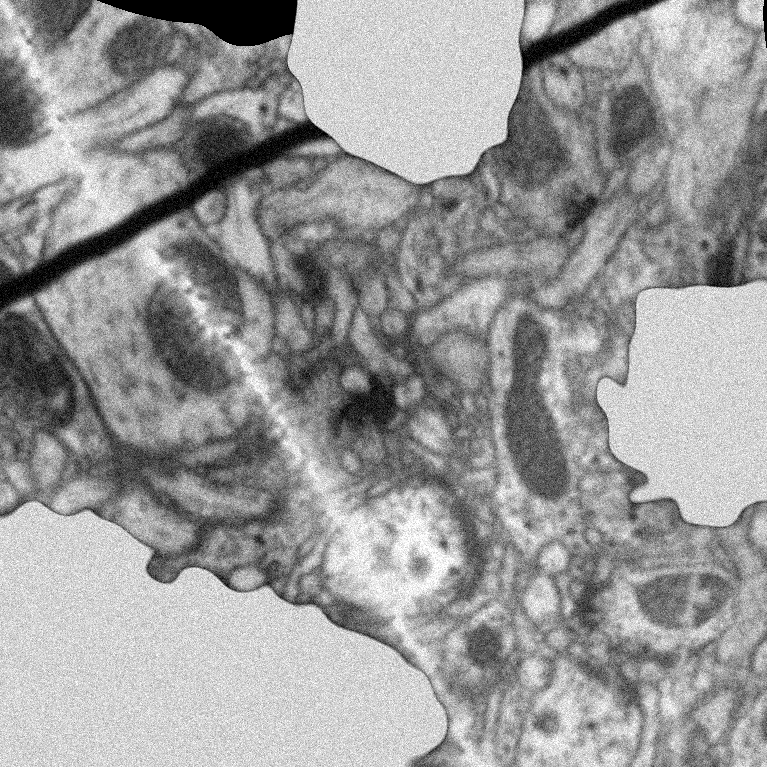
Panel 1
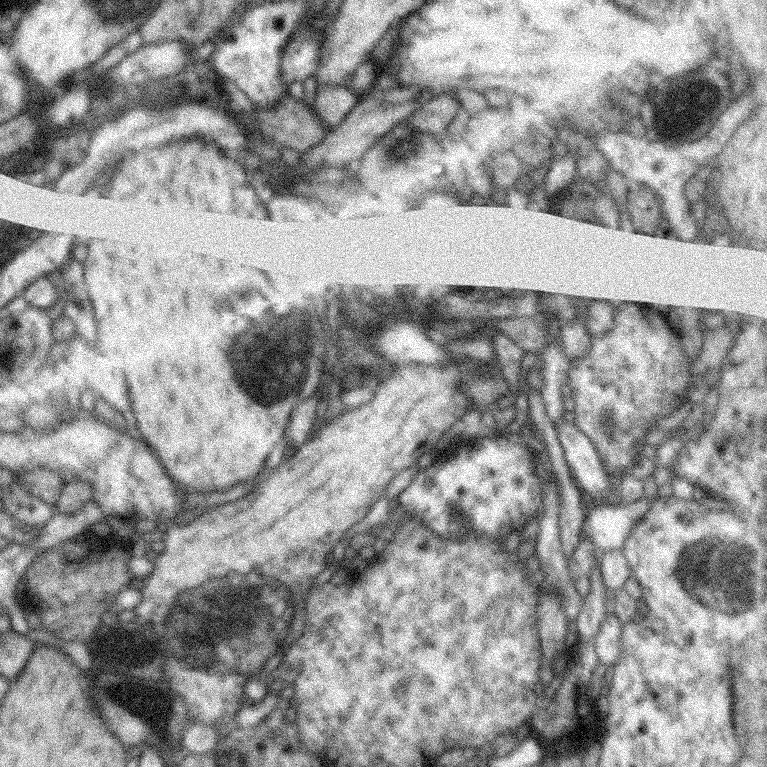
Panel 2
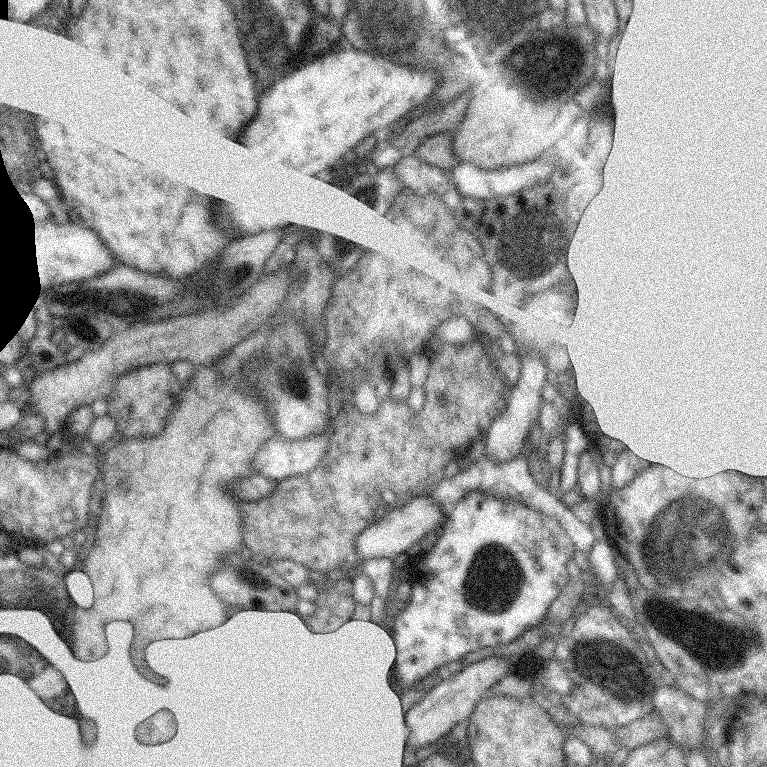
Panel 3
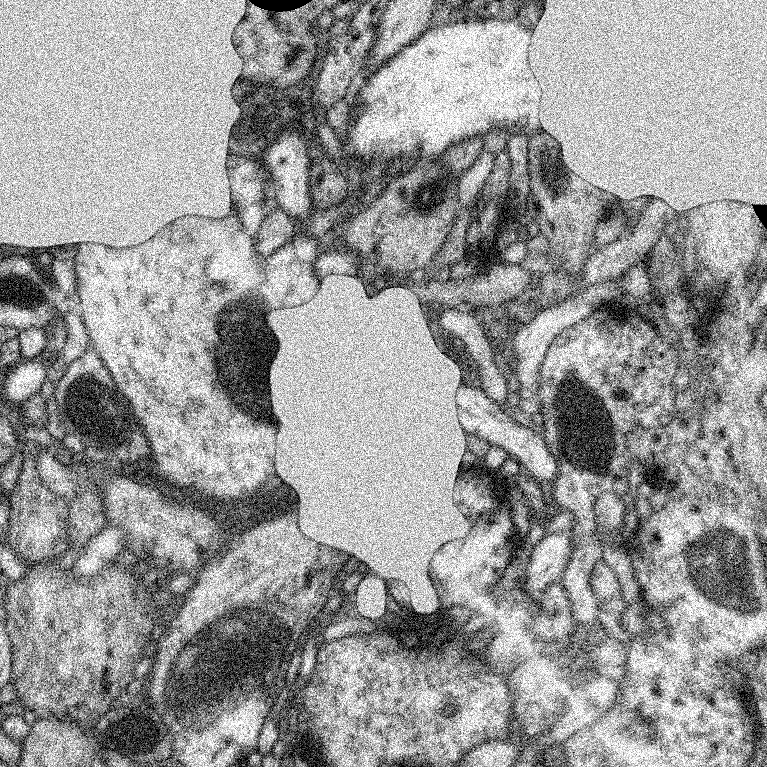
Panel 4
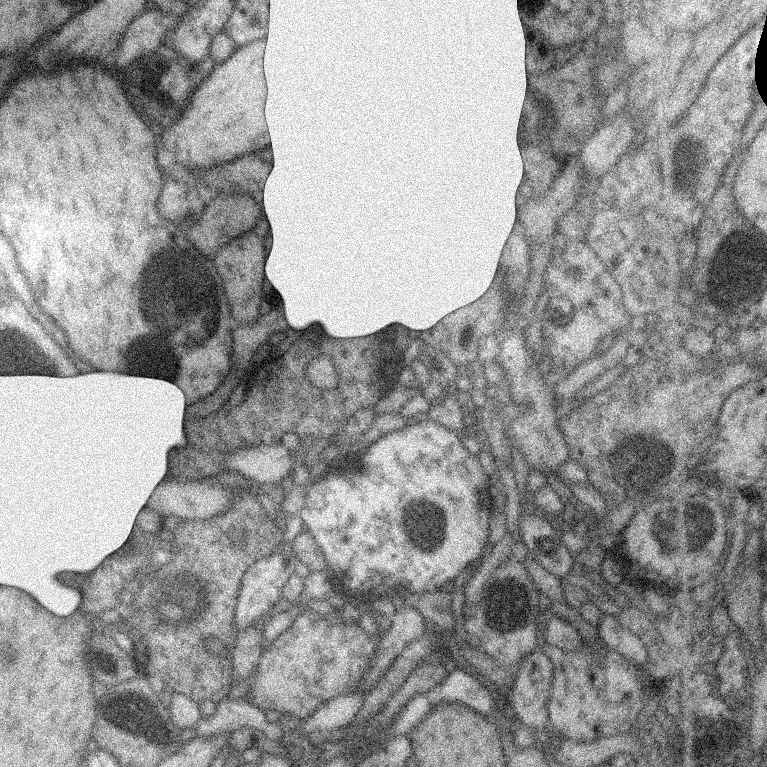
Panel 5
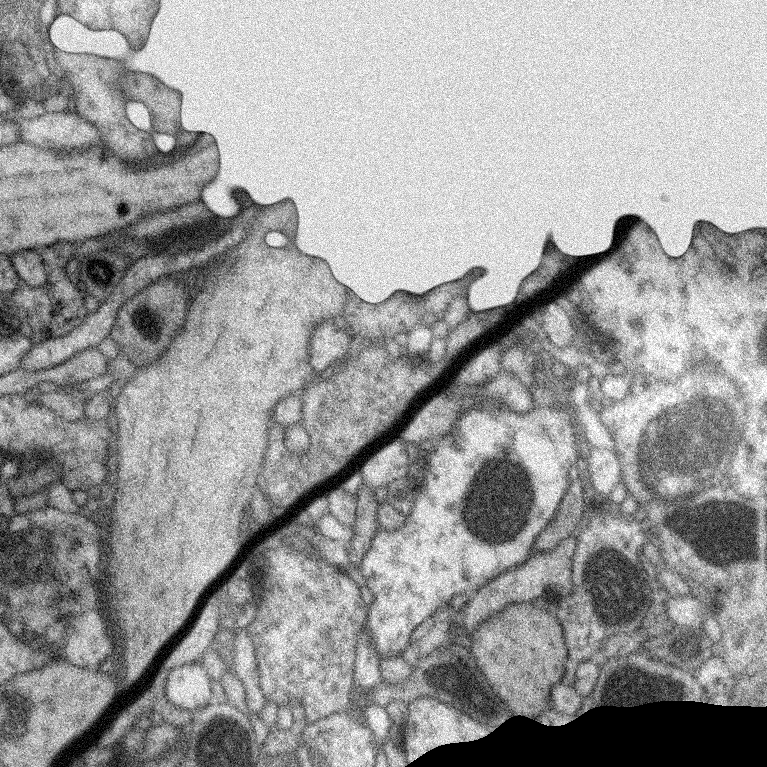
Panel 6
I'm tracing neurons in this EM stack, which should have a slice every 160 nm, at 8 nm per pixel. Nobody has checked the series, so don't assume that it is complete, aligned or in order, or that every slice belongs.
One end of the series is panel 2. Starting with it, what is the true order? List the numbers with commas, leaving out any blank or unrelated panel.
2, 4, 1, 5, 3, 6

